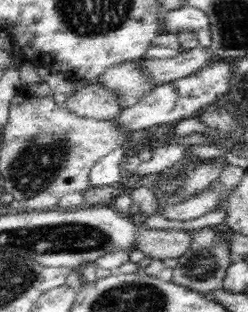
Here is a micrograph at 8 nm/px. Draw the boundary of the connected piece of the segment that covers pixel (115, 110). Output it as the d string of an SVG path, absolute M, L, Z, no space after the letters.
M96 82L89 84L75 95L60 103L67 112L76 114L83 120L111 120L116 119L122 107L118 105L118 97L114 97L108 89L98 87Z

